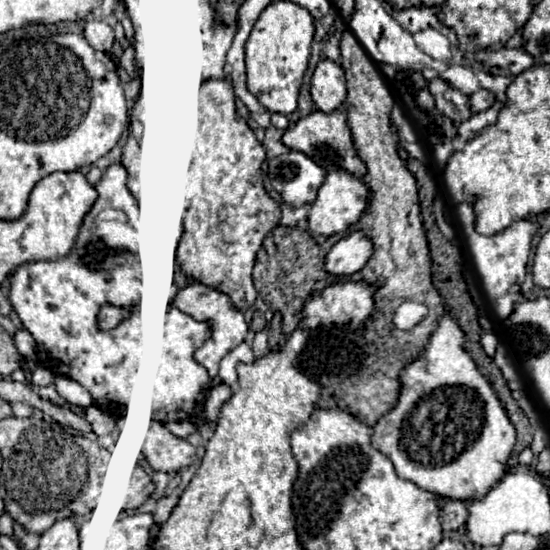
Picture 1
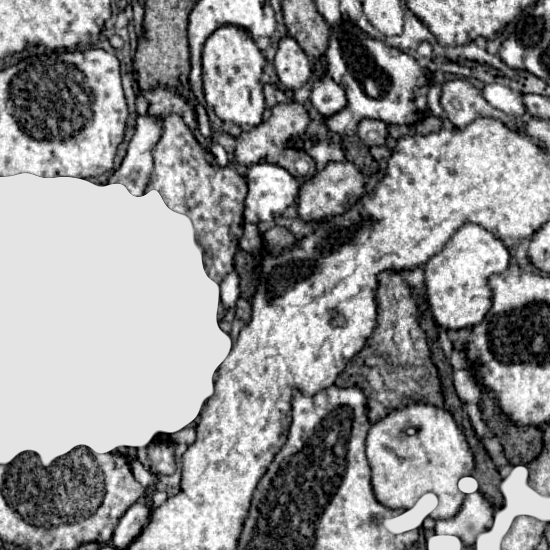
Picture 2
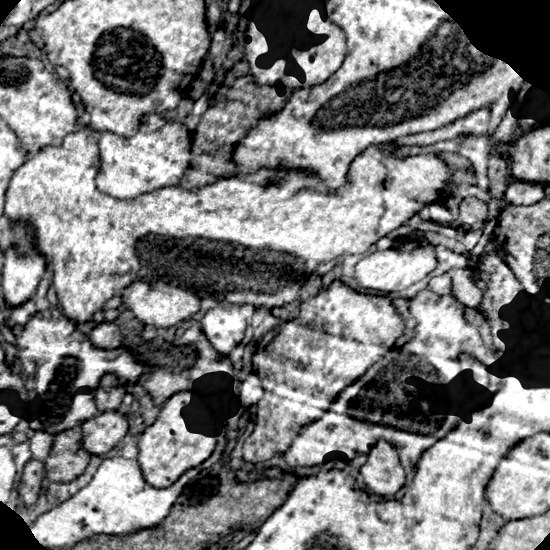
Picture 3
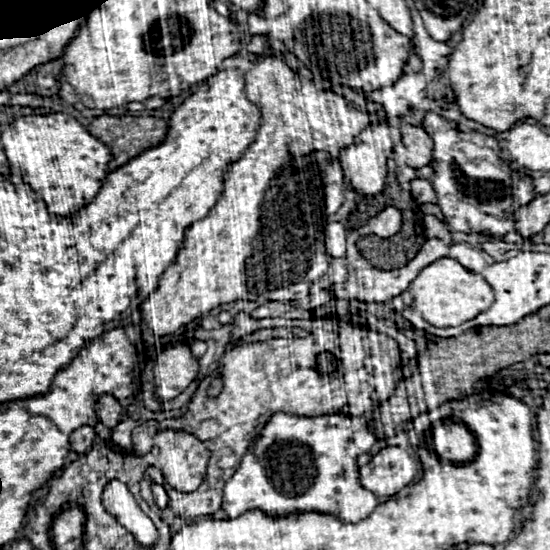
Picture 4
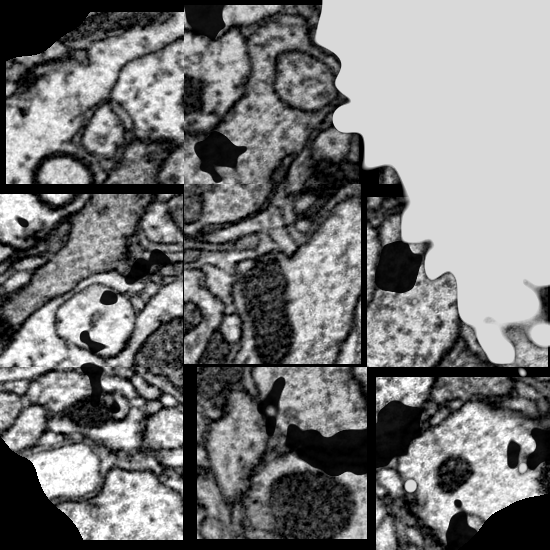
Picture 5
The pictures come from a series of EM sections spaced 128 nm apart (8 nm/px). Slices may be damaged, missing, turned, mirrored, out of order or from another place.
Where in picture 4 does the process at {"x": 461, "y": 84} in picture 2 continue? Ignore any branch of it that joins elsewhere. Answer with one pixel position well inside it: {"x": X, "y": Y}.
{"x": 317, "y": 13}

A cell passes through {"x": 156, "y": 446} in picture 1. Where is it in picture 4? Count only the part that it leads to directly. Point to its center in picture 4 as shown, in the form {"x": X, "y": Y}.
{"x": 108, "y": 411}

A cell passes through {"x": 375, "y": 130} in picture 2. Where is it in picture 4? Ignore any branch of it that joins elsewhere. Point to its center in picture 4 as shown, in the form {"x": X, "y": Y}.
{"x": 422, "y": 190}

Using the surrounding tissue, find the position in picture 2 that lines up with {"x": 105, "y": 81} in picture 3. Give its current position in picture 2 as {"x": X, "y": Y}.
{"x": 534, "y": 303}

